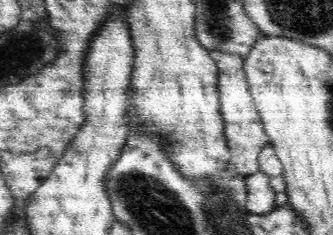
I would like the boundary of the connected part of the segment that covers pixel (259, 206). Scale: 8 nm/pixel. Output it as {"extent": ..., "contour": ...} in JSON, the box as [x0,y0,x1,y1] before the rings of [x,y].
{"extent":[245,171,276,214],"contour":[[[261,171],[245,176],[248,192],[246,200],[247,212],[267,214],[276,209],[276,192],[271,189],[269,180],[271,180],[271,177]]]}

